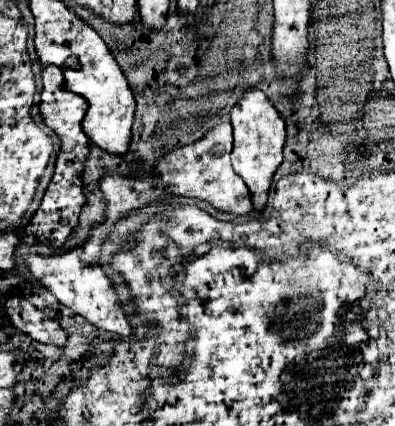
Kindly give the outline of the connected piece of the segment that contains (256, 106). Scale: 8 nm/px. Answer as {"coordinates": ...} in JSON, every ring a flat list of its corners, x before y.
{"coordinates":[[247,87,243,97,231,109,231,125,233,125,233,169,243,177,245,185,251,191,251,201,257,211,265,209,267,191,271,185,271,177,283,161,283,143,285,143,285,123,277,113,273,101,257,87]]}

